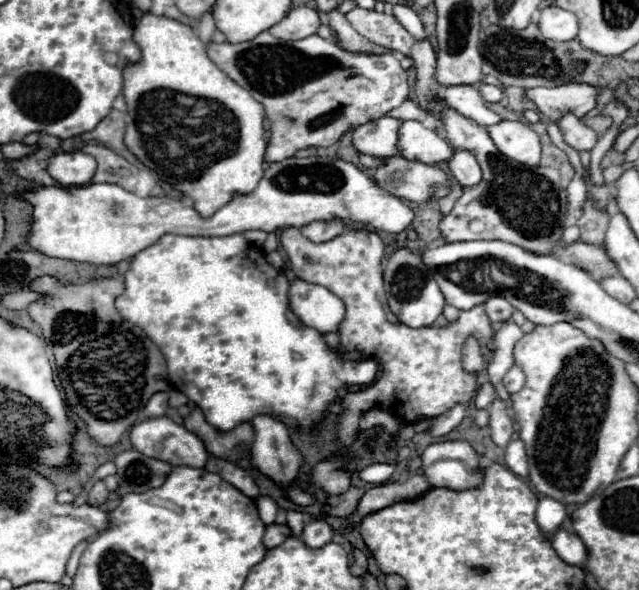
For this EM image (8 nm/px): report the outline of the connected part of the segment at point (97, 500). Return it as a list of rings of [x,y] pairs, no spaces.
[[[99,480],[99,482],[95,482],[95,484],[93,484],[93,488],[91,488],[87,504],[91,504],[91,506],[101,506],[101,504],[107,500],[107,494],[109,494],[109,492],[107,492],[105,484]]]

